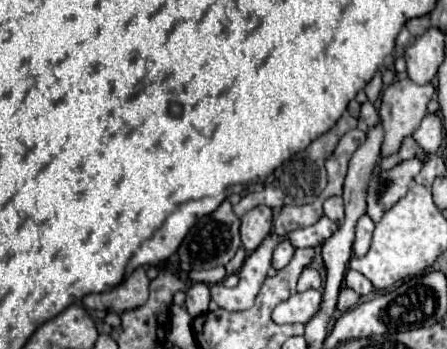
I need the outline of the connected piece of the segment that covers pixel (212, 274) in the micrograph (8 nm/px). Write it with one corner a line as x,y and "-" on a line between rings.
217,266
207,270
191,270
190,272
181,271
181,273
186,275
191,282
203,282
209,285
223,281
227,275
224,266

